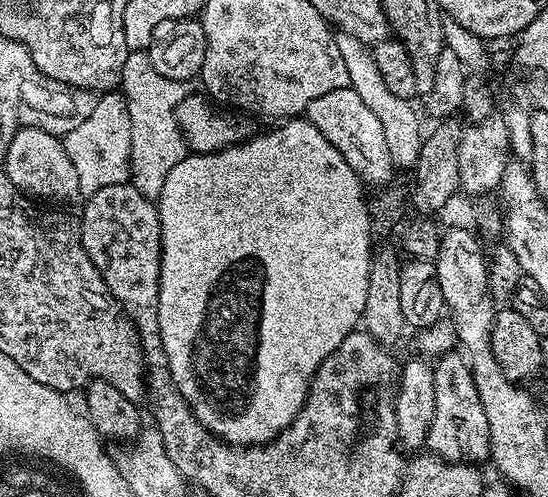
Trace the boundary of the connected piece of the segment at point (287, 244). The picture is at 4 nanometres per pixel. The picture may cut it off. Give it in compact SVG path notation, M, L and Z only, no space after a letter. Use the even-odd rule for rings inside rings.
M304 117L287 119L274 126L278 127L264 132L263 135L255 134L253 137L245 139L243 143L238 143L234 147L226 147L223 151L213 151L203 155L187 153L178 164L173 166L168 177L164 178L164 187L156 198L158 220L160 221L160 245L162 246L158 316L160 317L160 341L164 341L164 353L168 353L168 369L172 373L172 381L176 381L176 389L180 389L180 397L184 397L188 401L188 405L200 421L200 425L204 425L204 429L208 429L225 443L234 444L235 447L265 445L270 440L276 439L286 427L293 424L296 416L301 413L302 406L306 404L306 394L310 392L310 382L315 369L337 349L340 341L344 341L344 337L348 337L359 326L364 313L364 297L368 293L368 265L372 254L372 242L369 233L368 209L366 208L367 196L362 195L362 191L364 192L363 183L356 177L352 165L348 165L348 161L344 161L344 157L340 157L340 153L336 153L336 149L332 149L328 137L324 137L324 133L320 133L320 129L316 129L316 125L312 125Z

